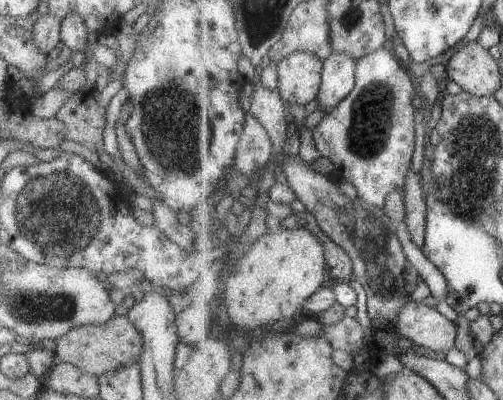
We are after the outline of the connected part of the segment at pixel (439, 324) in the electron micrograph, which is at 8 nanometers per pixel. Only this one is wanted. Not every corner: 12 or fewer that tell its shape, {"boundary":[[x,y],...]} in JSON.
{"boundary":[[407,302],[396,336],[447,354],[457,326],[423,302]]}

